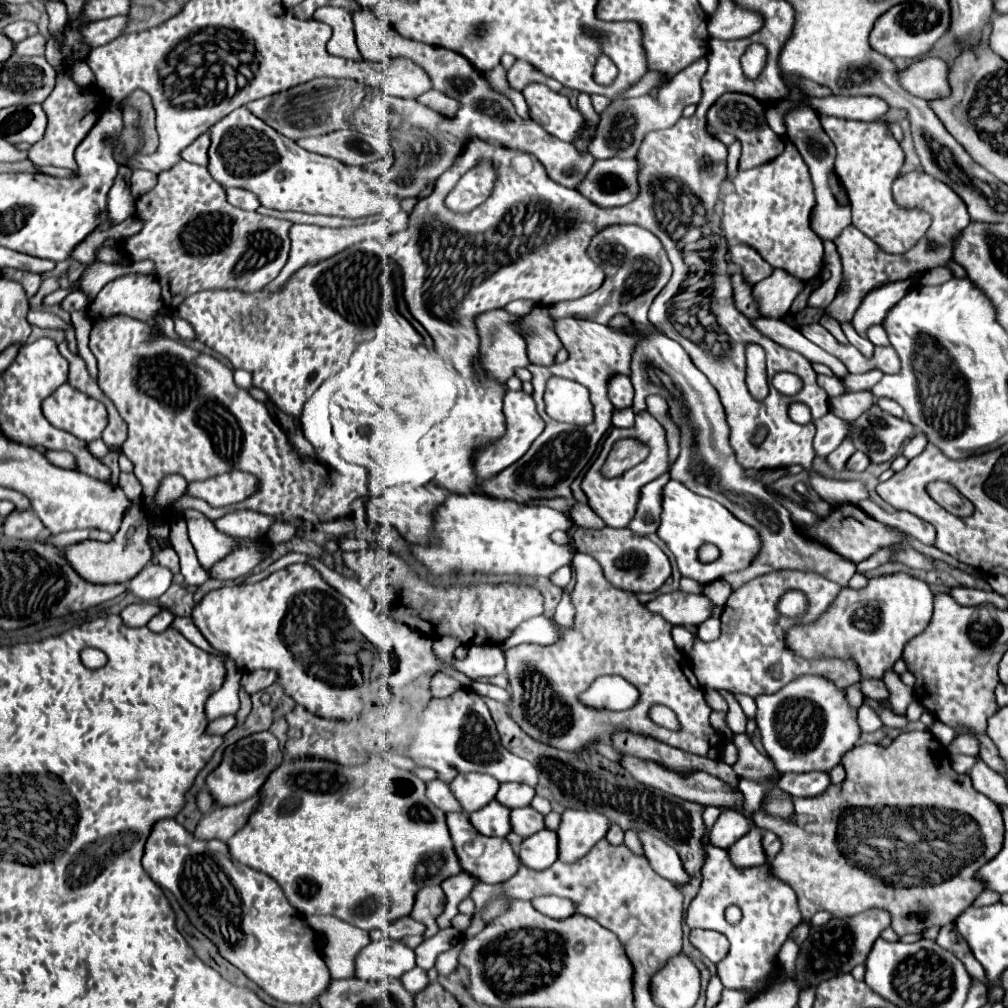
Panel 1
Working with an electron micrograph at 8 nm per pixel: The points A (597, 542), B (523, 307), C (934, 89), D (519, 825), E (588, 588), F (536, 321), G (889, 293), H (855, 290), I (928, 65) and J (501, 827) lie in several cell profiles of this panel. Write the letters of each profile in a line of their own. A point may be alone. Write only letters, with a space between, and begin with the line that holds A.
A
B
C I
D
E
F
G
H
J

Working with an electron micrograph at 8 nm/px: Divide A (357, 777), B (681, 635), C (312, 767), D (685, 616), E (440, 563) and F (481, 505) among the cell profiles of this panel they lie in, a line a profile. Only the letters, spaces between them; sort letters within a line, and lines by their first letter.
A C
B
D
E F

